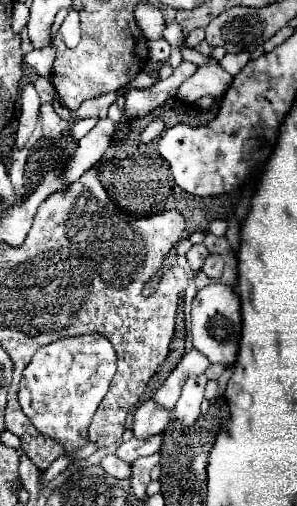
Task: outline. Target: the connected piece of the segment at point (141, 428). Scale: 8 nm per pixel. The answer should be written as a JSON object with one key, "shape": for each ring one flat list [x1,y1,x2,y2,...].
{"shape":[[145,401,133,417,133,433,137,439,147,439,155,433,161,433,171,419,171,413,155,405,153,401]]}

